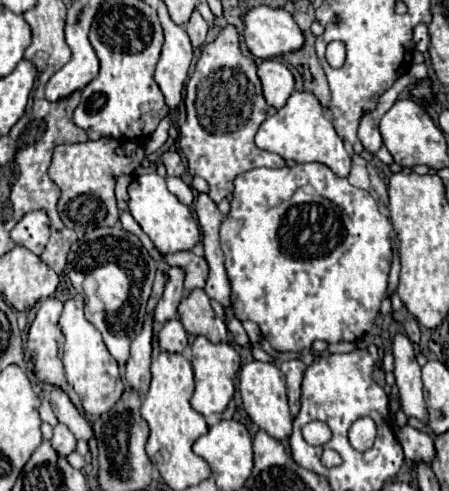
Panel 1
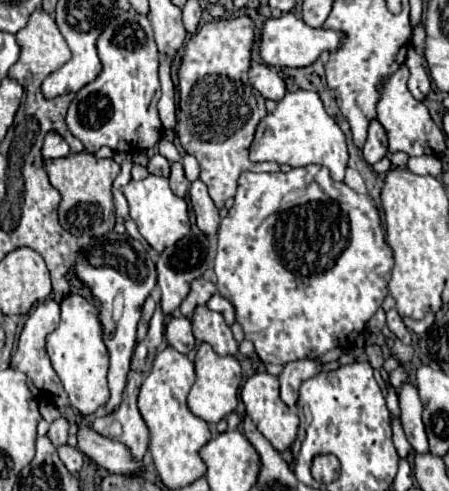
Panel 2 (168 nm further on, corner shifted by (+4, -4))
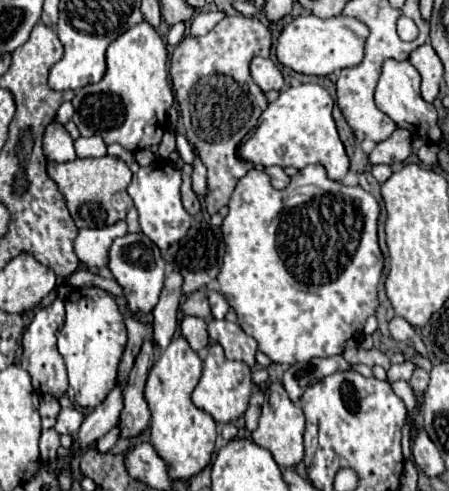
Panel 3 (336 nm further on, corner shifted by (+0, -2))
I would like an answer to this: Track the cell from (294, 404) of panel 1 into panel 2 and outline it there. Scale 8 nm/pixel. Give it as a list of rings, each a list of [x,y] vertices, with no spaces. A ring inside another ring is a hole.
[[[300,359],[292,361],[284,367],[280,375],[280,397],[288,407],[294,407],[298,401],[298,389],[300,385],[322,371],[320,359]]]

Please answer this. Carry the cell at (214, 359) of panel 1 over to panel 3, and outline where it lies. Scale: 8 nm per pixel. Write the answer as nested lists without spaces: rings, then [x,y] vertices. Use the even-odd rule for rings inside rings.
[[[210,343],[208,345],[208,355],[204,359],[202,379],[200,379],[200,383],[196,385],[196,389],[192,393],[192,403],[198,409],[202,409],[208,415],[212,415],[214,421],[218,421],[218,423],[230,423],[230,421],[236,421],[238,417],[244,415],[244,411],[248,407],[250,391],[252,391],[250,367],[244,365],[242,361],[230,361],[230,359],[226,359],[222,347],[218,343]]]

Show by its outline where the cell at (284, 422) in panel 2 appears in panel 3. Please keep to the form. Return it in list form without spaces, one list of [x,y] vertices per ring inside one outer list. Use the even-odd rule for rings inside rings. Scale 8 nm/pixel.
[[[270,383],[264,389],[266,403],[262,405],[262,415],[258,421],[258,429],[252,433],[252,441],[264,449],[268,449],[274,457],[274,461],[282,467],[294,467],[302,461],[304,457],[304,445],[302,445],[302,435],[304,435],[304,413],[298,405],[294,405],[286,393],[286,389],[280,383]]]

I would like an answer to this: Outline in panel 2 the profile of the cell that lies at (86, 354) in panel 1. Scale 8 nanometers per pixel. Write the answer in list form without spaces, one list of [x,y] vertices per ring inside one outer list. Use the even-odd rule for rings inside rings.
[[[68,295],[60,303],[60,325],[48,335],[48,355],[52,359],[52,367],[58,373],[68,397],[70,405],[82,415],[96,413],[108,401],[108,349],[102,341],[102,323],[98,319],[100,309],[84,299],[82,295]]]

